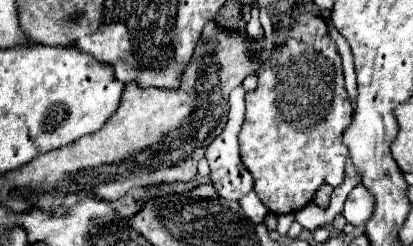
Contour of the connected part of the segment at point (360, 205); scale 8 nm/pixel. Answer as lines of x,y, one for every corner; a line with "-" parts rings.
355,186
351,190
351,194
345,200
345,210
343,216
347,218
347,222
355,224
355,226
363,226
365,220
371,216
373,212
373,196
365,190
365,186

